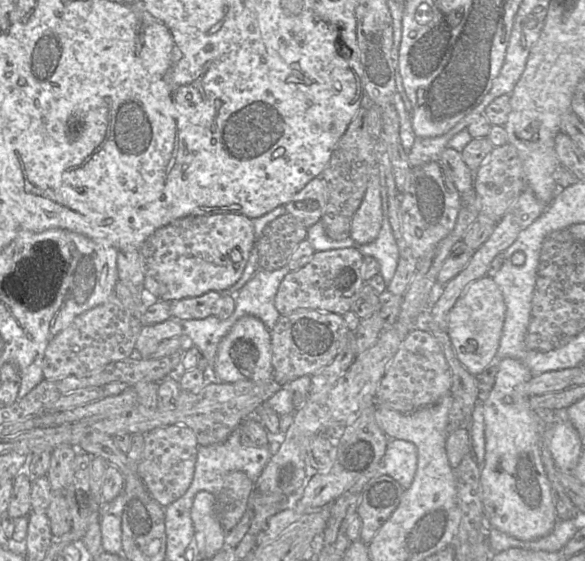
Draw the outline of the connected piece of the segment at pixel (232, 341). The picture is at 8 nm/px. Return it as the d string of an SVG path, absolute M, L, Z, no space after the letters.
M257 317L240 318L220 341L214 364L214 376L223 383L238 381L268 382L273 378L271 331Z

